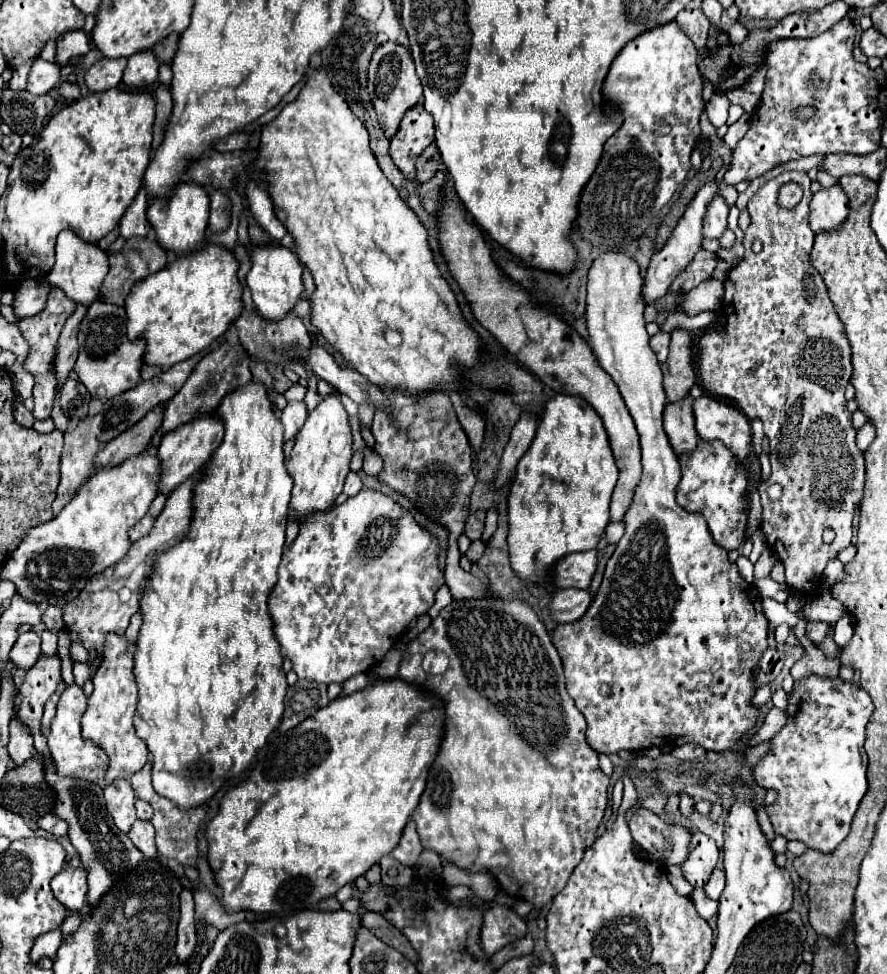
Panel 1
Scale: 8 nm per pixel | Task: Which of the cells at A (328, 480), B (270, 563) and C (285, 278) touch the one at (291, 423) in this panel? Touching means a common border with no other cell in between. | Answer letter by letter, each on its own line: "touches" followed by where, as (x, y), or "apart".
A: touches (302, 425)
B: touches (282, 426)
C: apart

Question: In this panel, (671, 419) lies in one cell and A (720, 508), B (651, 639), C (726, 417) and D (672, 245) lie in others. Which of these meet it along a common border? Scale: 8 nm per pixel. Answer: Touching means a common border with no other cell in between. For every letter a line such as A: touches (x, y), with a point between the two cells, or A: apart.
A: touches (690, 450)
B: touches (666, 433)
C: touches (694, 421)
D: apart

